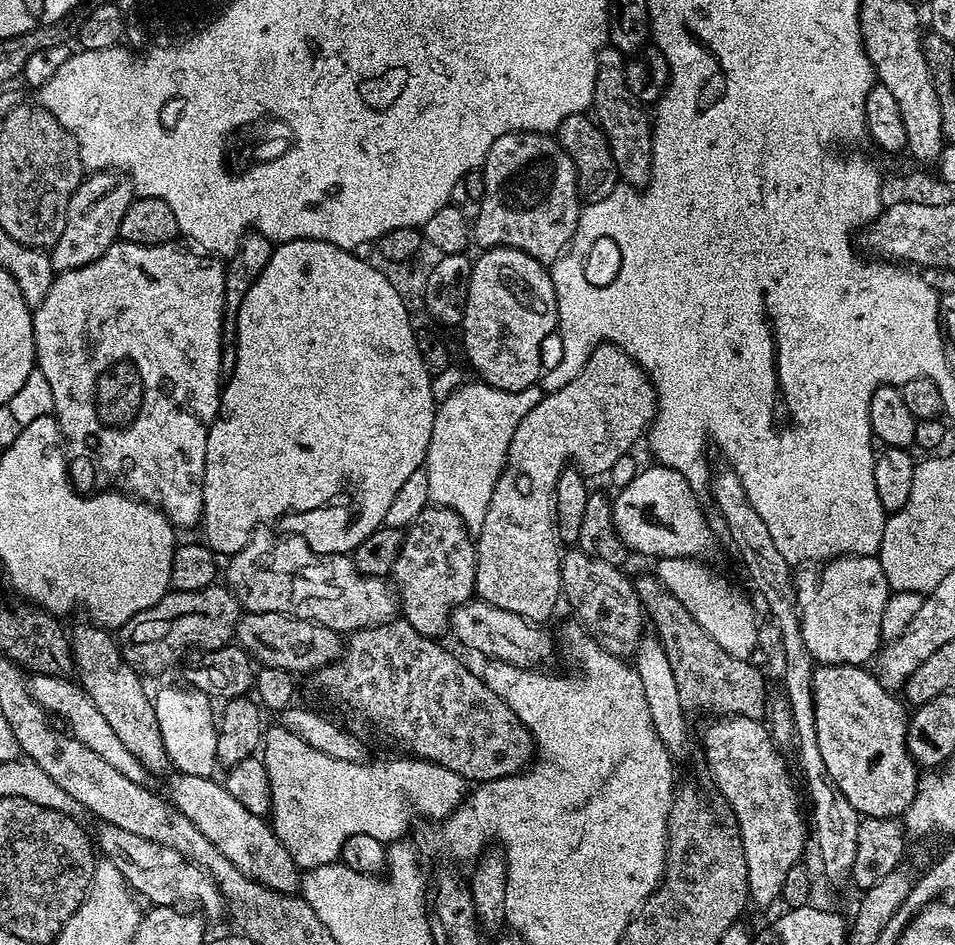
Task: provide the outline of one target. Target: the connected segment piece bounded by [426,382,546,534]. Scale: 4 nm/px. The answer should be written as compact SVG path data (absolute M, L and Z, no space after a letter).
M483 382L475 383L463 383L438 404L426 461L429 501L441 508L453 508L473 534L479 533L486 518L490 494L494 494L494 486L508 463L510 438L514 438L518 422L546 395L540 386L507 392Z

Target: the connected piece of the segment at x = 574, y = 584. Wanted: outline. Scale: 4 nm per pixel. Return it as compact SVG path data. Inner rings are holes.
M568 550L560 561L560 587L566 604L568 600L569 606L576 611L575 619L585 633L610 654L628 658L635 653L640 637L645 635L646 617L635 583L620 572L623 571L610 562L602 562L579 550Z

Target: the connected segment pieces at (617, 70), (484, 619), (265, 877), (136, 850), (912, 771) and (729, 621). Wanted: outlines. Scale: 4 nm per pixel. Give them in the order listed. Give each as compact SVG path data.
M605 46L596 59L594 74L594 94L591 111L600 125L610 146L610 154L616 163L616 170L621 180L628 186L647 184L652 173L652 125L645 105L630 94L630 86L626 86L626 57L616 48Z
M473 598L462 607L452 612L450 625L451 635L456 635L468 648L481 652L488 660L501 660L516 664L519 668L539 669L556 652L556 644L547 632L547 627L531 620L524 620L518 614L510 614L510 610L502 610L498 606L488 604L479 598Z
M185 772L173 775L172 805L182 810L193 826L202 830L202 834L206 834L206 838L210 838L210 842L214 842L214 846L218 846L218 850L222 850L242 874L275 892L295 893L300 886L301 869L297 868L290 850L286 850L276 837L271 823L263 816L250 814L250 810L230 794L228 787L207 780L206 776L191 776Z
M101 823L99 827L100 829L94 832L94 840L103 859L114 862L118 874L122 874L128 887L133 893L141 897L144 895L149 900L147 902L149 905L180 908L192 906L188 904L201 904L208 912L216 912L219 908L221 911L222 897L216 889L216 883L197 864L178 854L178 850L170 850L170 846L150 842L150 838L130 834L130 830L122 830L121 827L113 824Z
M822 664L813 671L818 746L830 778L861 817L900 818L914 802L922 779L908 752L909 713L881 684L879 675L871 676L868 670L858 664Z
M679 556L660 560L658 566L658 575L666 590L674 594L674 598L678 598L686 610L690 610L698 626L702 626L702 630L706 630L706 634L710 634L710 638L714 638L714 642L726 650L726 654L738 656L755 650L760 640L760 632L756 629L756 612L738 589L731 588L724 580L716 580L715 574L696 558Z

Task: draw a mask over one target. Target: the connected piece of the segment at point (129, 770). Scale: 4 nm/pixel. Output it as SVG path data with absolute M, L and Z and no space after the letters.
M32 674L27 677L27 681L28 692L34 698L34 702L38 702L38 706L42 706L45 712L60 716L64 720L67 731L86 746L90 746L90 750L94 750L94 754L98 754L98 758L110 762L110 766L114 766L114 770L122 770L122 775L130 778L130 782L138 782L143 785L149 783L148 769L142 766L142 762L138 762L138 758L134 758L134 754L130 754L130 750L126 750L126 746L122 746L122 741L118 738L118 734L114 734L110 722L106 722L106 718L102 718L98 706L94 706L92 699L85 694L84 689L75 679L67 676Z

